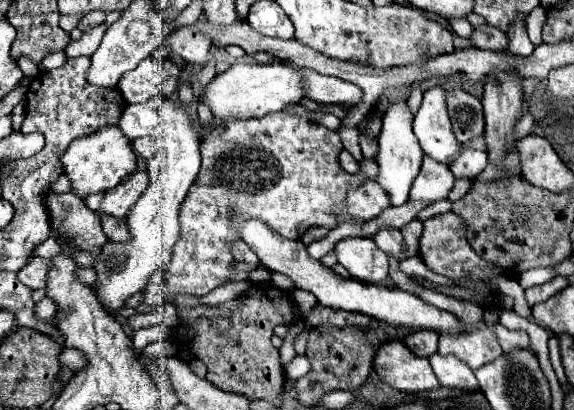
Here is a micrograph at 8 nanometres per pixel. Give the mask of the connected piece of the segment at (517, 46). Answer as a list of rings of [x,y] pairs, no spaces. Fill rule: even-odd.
[[[515,20],[513,24],[511,24],[511,32],[507,34],[509,36],[509,48],[507,48],[507,52],[511,52],[511,54],[519,54],[519,56],[529,56],[533,50],[535,50],[535,46],[529,42],[529,38],[527,38],[527,28],[525,28],[525,20]]]

